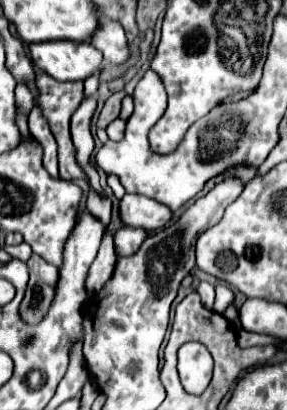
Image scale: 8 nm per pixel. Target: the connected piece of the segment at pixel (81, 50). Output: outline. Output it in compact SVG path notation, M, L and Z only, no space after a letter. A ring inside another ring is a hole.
M45 41L29 45L33 65L57 81L85 81L101 71L101 53L83 41Z

